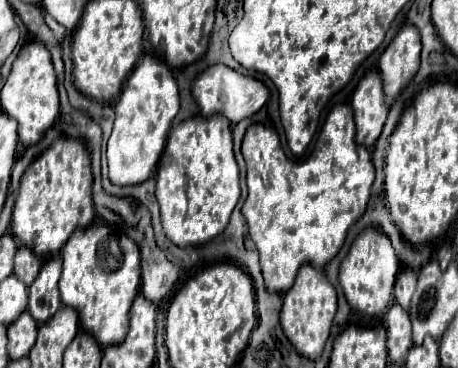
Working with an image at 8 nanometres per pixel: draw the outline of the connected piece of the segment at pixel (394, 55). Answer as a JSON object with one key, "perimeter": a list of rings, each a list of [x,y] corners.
{"perimeter":[[[407,23],[399,29],[399,33],[393,37],[393,41],[379,57],[383,89],[389,101],[395,99],[417,73],[419,53],[421,53],[421,35],[417,27]]]}

